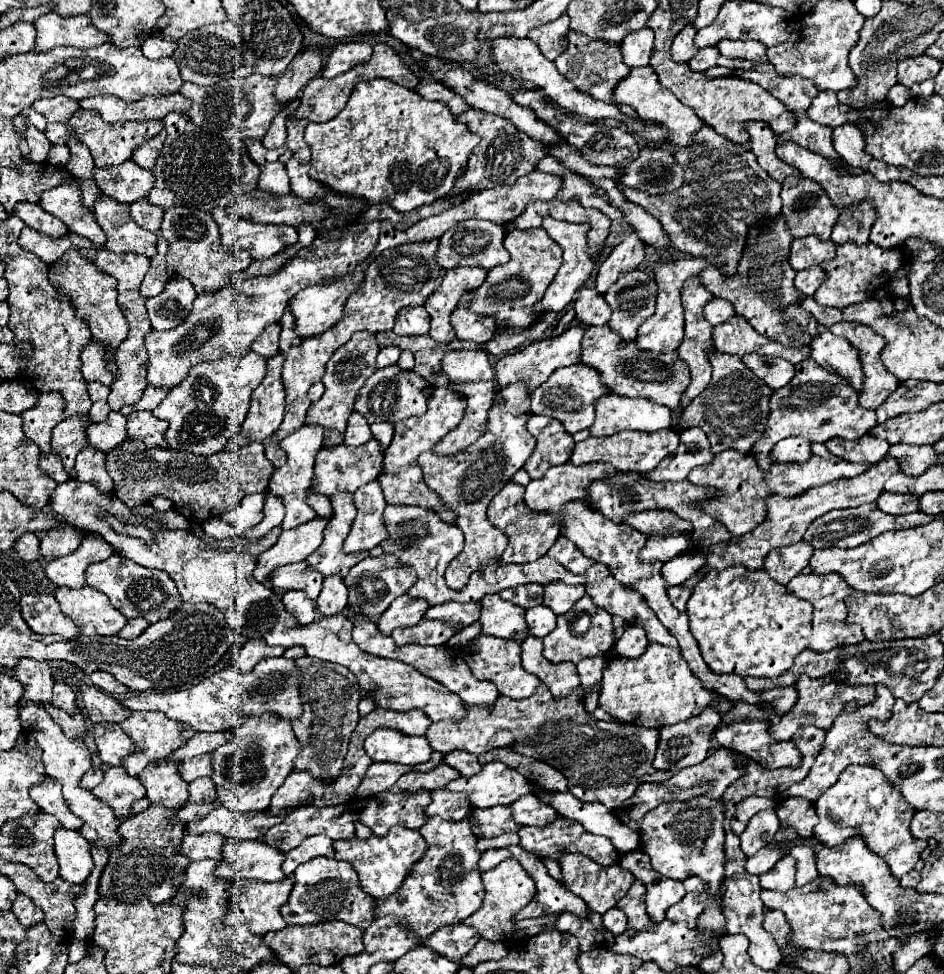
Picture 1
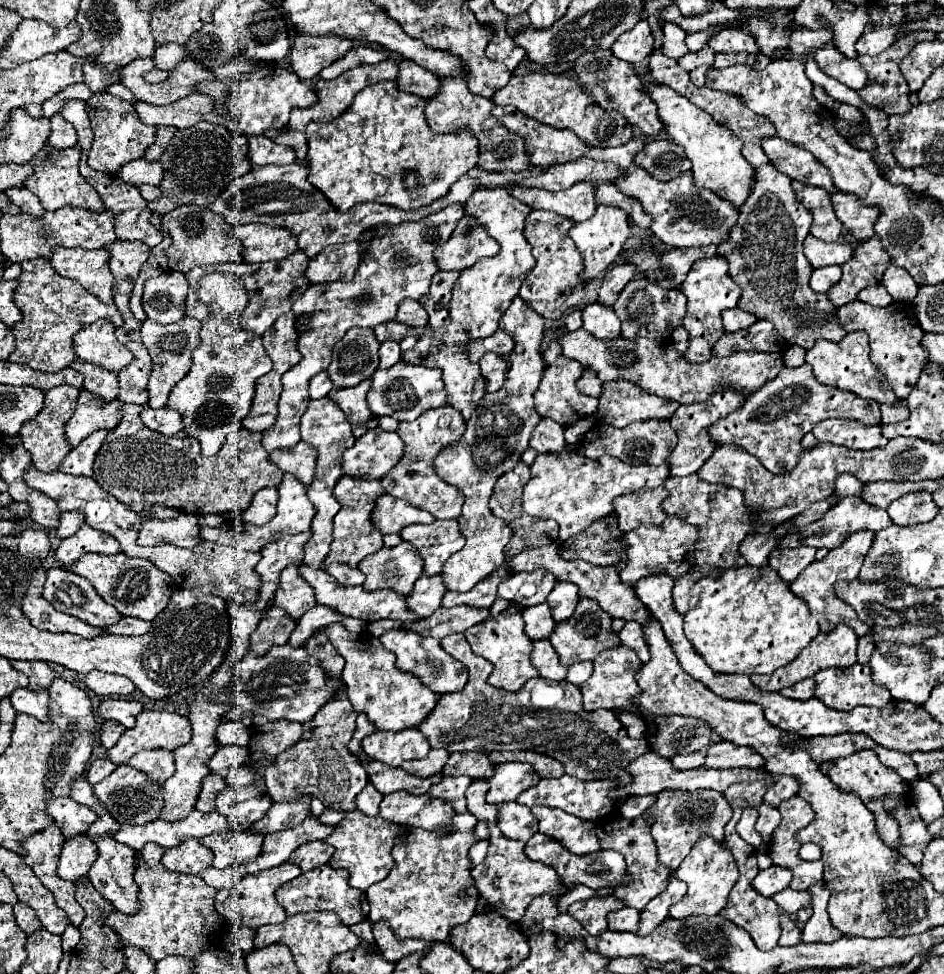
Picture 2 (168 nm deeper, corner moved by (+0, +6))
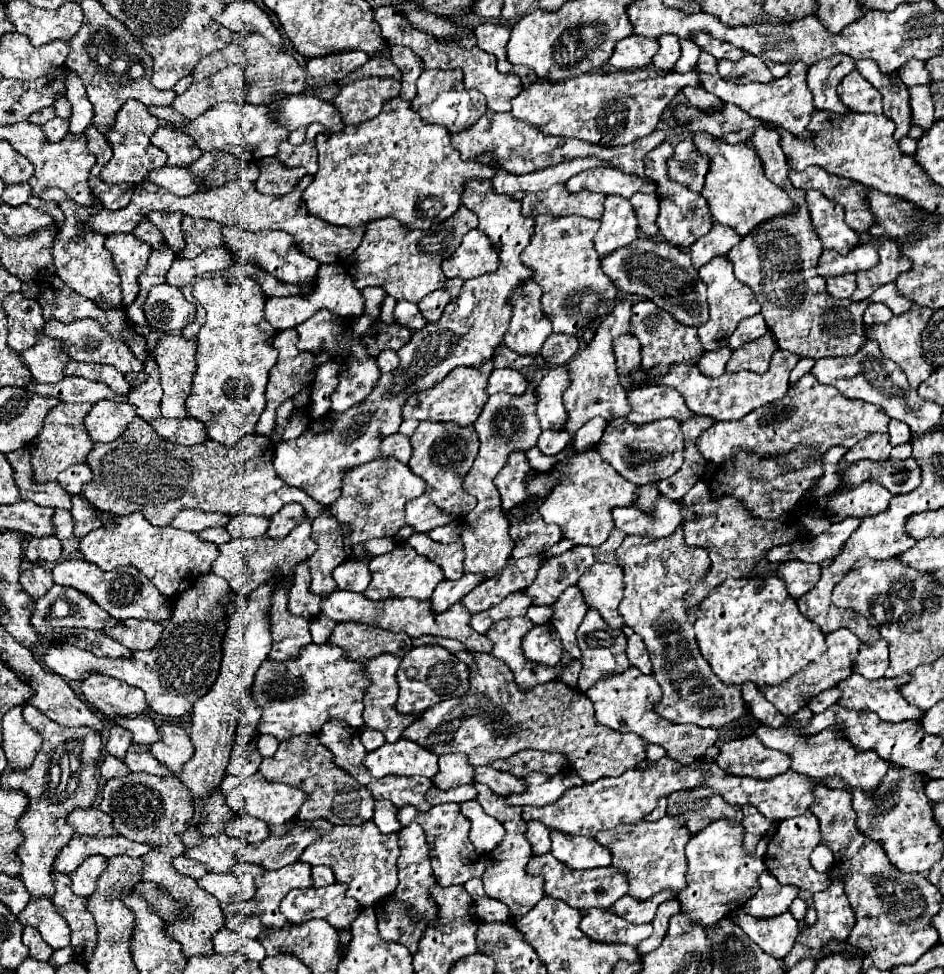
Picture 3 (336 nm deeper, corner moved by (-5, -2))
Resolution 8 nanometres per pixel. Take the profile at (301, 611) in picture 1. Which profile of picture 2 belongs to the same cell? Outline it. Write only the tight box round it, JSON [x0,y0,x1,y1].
[274,563,316,621]

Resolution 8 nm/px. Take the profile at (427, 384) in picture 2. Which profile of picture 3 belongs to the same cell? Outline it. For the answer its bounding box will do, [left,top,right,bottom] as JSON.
[403,361,495,425]

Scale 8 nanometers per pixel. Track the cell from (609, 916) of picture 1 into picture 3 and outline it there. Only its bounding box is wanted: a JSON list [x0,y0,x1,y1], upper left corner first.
[579,909,653,947]

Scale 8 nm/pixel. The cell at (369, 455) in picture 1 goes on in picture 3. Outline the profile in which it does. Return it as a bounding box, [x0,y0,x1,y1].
[381,433,411,463]

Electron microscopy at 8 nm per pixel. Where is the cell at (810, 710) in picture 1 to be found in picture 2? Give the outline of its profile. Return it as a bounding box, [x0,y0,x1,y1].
[814,663,892,711]

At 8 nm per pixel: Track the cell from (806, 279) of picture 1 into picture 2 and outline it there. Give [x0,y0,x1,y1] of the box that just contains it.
[810,267,842,293]

